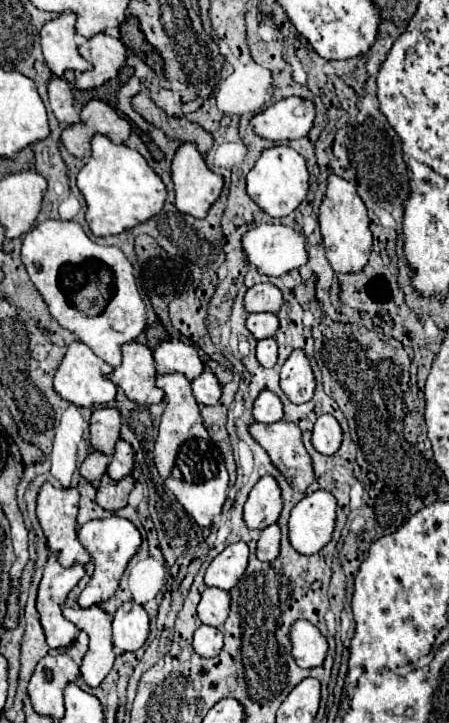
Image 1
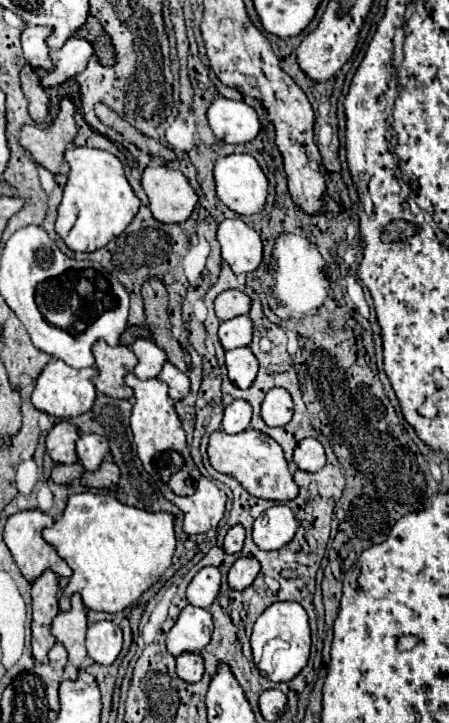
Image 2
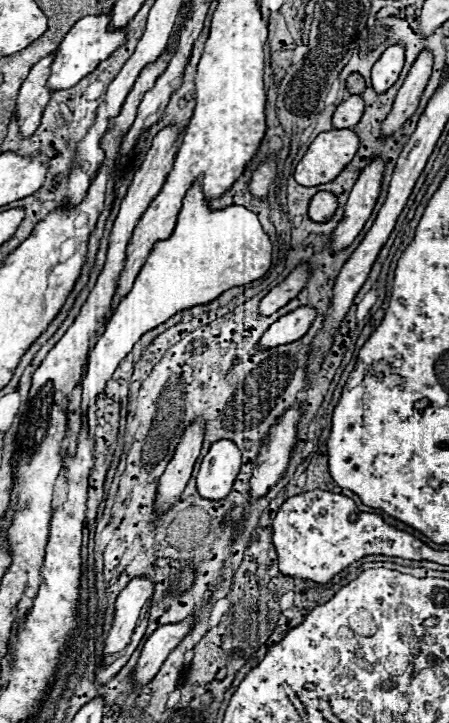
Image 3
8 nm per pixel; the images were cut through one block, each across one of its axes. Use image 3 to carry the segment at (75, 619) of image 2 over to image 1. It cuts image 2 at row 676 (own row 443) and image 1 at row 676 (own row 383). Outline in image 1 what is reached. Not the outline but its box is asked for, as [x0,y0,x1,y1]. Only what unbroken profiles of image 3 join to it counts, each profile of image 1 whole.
[62,606,116,688]

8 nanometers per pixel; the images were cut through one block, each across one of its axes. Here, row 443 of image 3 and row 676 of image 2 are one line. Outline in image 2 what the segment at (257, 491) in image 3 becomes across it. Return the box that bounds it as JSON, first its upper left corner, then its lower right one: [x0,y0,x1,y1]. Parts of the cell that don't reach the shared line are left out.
[252,602,310,682]

